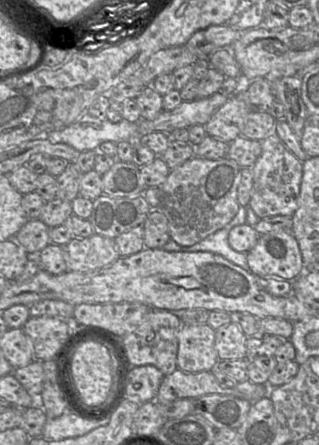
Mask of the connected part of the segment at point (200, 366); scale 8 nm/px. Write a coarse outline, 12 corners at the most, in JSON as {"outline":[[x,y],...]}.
{"outline":[[182,323],[177,368],[211,371],[220,361],[216,330]]}

